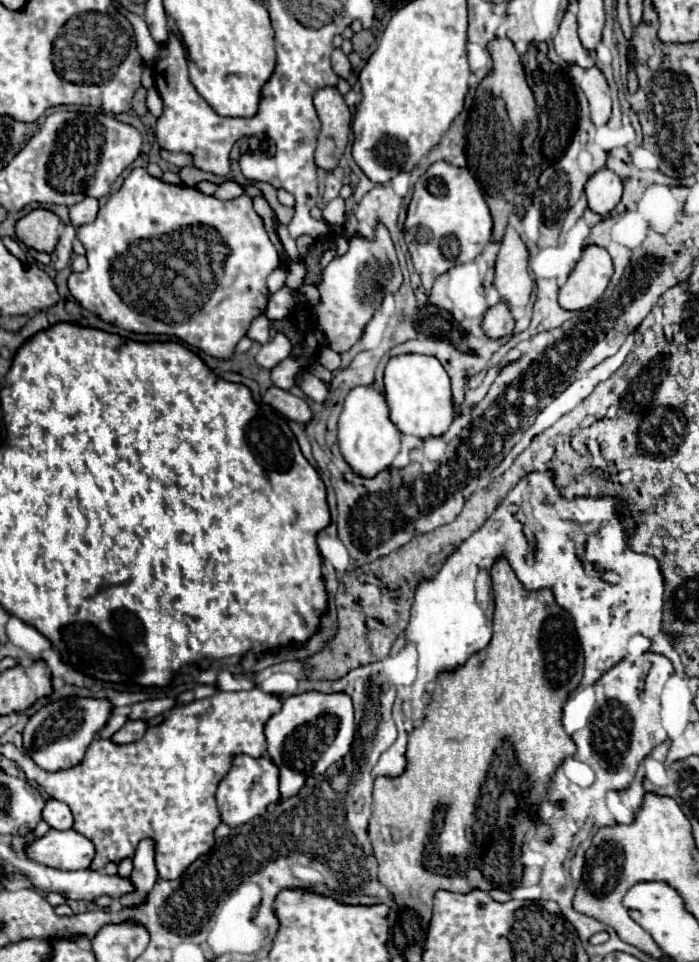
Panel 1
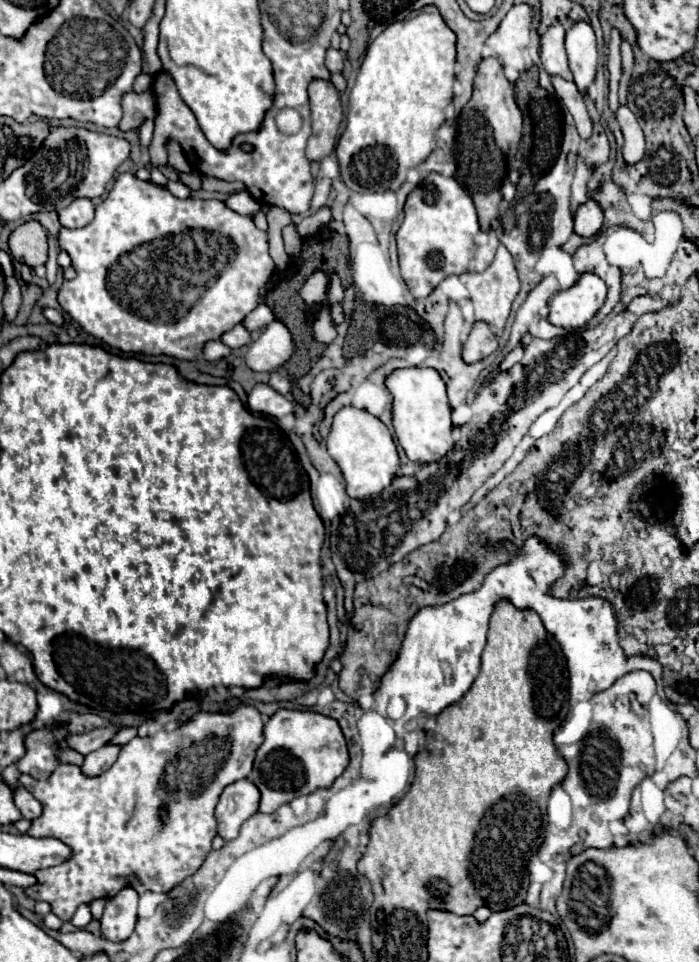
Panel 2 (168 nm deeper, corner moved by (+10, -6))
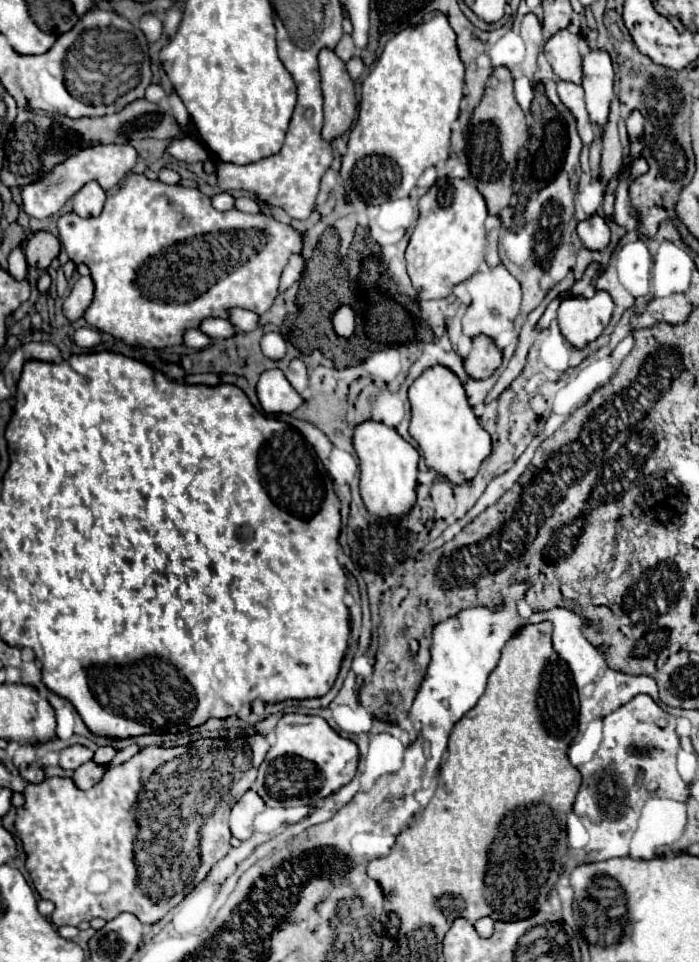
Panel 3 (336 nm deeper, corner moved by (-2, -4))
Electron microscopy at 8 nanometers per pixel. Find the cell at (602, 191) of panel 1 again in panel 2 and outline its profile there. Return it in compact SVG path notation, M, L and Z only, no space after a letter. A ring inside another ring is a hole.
M588 200L586 204L582 204L574 216L574 232L578 236L584 238L592 238L602 230L602 222L604 222L604 214L600 210L600 206L592 200Z

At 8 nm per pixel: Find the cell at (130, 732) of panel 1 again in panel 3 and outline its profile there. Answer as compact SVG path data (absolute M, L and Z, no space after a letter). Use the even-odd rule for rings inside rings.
M90 760L90 762L82 764L80 768L76 768L72 780L76 782L78 788L88 790L88 788L92 788L96 782L100 782L100 778L102 778L108 770L110 770L108 764L96 764L94 760Z

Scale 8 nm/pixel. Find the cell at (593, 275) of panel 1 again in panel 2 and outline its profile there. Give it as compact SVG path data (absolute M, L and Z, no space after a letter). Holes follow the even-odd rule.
M582 274L572 288L552 296L548 320L550 324L566 330L580 330L598 314L598 310L604 306L604 300L604 280L592 274Z

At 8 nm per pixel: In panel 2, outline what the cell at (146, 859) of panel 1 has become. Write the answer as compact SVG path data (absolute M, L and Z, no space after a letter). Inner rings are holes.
M132 888L120 890L112 900L106 902L100 932L110 942L122 942L130 938L136 926L136 912L138 912L138 892Z

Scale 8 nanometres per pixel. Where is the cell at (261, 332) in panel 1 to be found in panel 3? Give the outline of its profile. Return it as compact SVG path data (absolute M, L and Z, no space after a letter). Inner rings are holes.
M206 318L200 324L200 330L204 334L208 334L214 340L222 340L222 338L230 338L236 334L236 328L232 326L230 320L222 320L222 318Z

